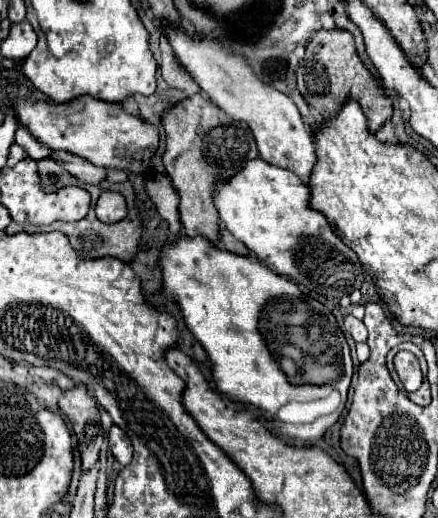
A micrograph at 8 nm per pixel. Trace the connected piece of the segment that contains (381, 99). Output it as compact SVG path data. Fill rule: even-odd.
M346 30L314 32L306 44L306 54L298 64L296 78L298 78L298 88L302 96L306 98L306 102L312 108L316 108L324 118L336 114L342 106L342 100L346 98L354 98L362 106L372 132L376 132L390 118L392 100L378 86L374 76L368 72L368 68L360 60L356 46L354 46L354 36Z

